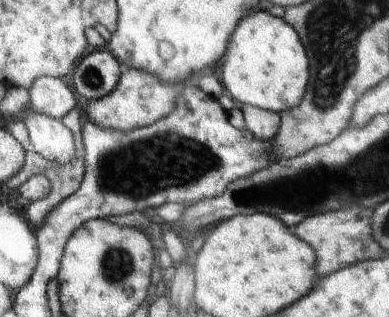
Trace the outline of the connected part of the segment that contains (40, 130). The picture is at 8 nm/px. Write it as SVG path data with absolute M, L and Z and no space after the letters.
M32 109L21 120L25 123L34 154L59 164L67 164L75 159L76 142L72 131L63 124L62 120L52 119L50 116L34 112Z

